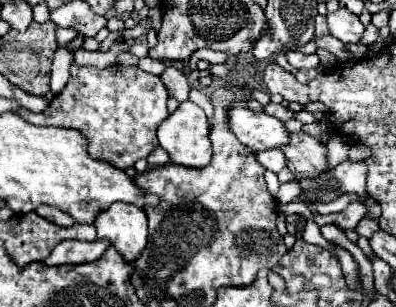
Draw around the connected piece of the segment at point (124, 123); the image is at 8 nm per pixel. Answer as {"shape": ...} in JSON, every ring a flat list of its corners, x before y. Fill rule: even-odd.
{"shape":[[70,67,70,79,66,87,54,97,52,107,42,113,18,109,16,113,32,125,54,125,78,129,88,141,88,153,96,159,108,161,118,169,132,167,138,159,158,147,156,129,170,115,166,109,168,89,162,79,142,71,140,67,106,67,102,71,94,67]]}

